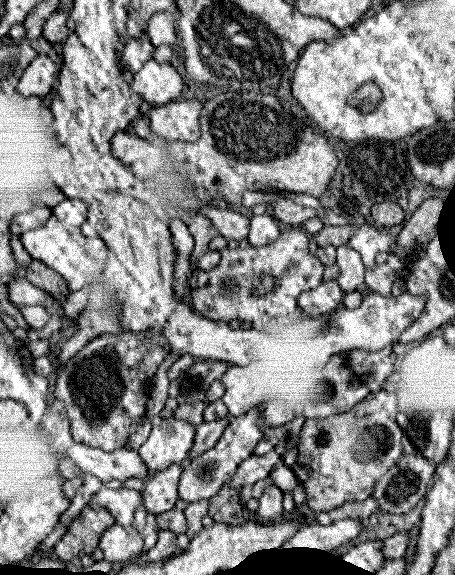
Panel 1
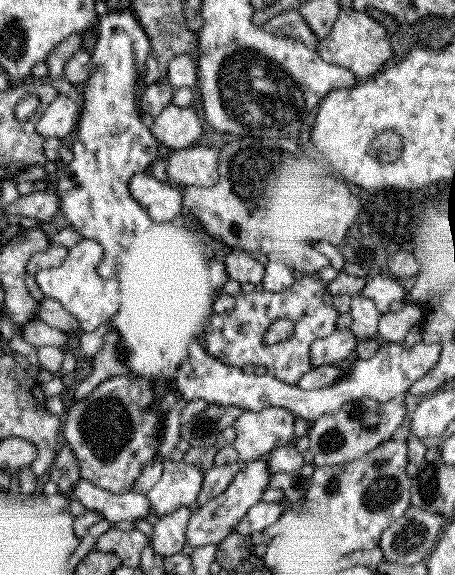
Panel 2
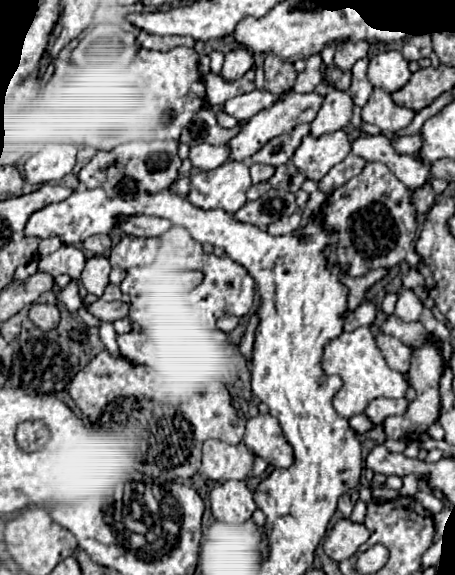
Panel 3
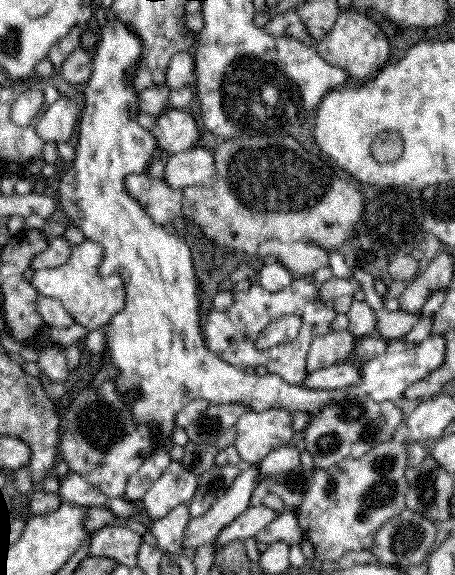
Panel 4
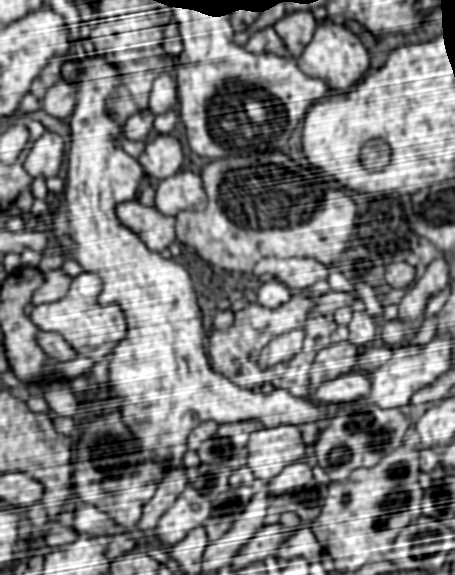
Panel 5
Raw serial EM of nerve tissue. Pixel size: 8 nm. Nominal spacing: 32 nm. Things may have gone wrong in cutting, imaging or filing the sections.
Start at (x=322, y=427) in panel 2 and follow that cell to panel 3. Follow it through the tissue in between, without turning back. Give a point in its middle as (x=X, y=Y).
(x=143, y=165)

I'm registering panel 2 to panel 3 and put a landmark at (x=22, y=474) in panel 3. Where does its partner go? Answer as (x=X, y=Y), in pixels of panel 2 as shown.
(x=387, y=107)

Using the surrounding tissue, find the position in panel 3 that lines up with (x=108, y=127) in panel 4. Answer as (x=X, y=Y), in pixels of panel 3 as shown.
(x=298, y=520)

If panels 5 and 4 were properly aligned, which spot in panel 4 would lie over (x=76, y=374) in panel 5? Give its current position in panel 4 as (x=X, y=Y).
(x=71, y=341)

